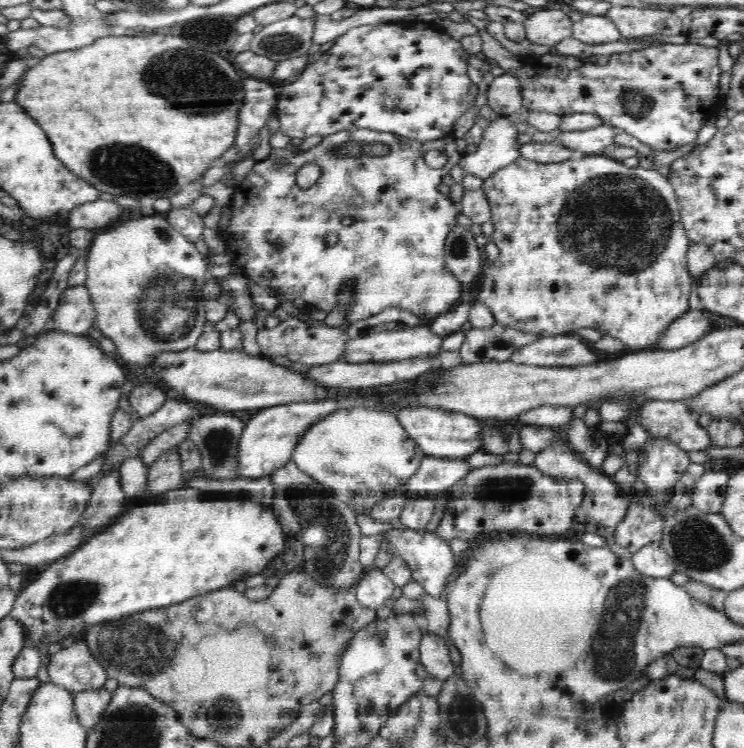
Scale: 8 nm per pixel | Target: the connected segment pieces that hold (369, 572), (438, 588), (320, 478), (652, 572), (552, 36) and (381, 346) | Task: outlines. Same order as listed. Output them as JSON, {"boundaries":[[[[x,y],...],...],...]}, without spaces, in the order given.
{"boundaries":[[[[372,564],[370,568],[362,570],[354,593],[359,604],[376,611],[380,610],[391,598],[395,587],[395,584],[386,578],[383,569],[377,569]]],[[[391,529],[380,534],[381,538],[385,538],[392,544],[393,556],[399,556],[406,566],[411,570],[413,579],[422,584],[424,590],[428,595],[434,598],[447,599],[448,594],[446,588],[450,574],[456,570],[458,564],[458,557],[452,553],[452,549],[445,541],[438,535],[429,532],[423,532],[410,529]]],[[[358,407],[335,410],[311,424],[294,447],[291,460],[304,474],[331,488],[334,496],[338,496],[356,514],[368,515],[380,500],[416,474],[424,456],[392,410]]],[[[658,542],[646,544],[630,560],[638,572],[654,578],[670,578],[676,570],[674,561]]],[[[539,8],[526,16],[523,25],[530,42],[552,47],[573,36],[574,23],[561,9]]],[[[429,327],[404,328],[388,332],[374,332],[346,341],[341,360],[350,364],[366,362],[396,362],[418,357],[434,357],[441,352],[443,337],[436,336]]]]}

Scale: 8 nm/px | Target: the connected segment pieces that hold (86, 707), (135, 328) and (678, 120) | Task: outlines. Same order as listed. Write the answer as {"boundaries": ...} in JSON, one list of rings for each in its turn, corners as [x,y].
{"boundaries":[[[[102,688],[96,691],[84,691],[73,694],[74,710],[79,723],[92,730],[100,720],[102,713],[111,701],[111,693]]],[[[162,214],[143,216],[138,219],[131,219],[124,224],[116,224],[106,232],[98,234],[87,249],[87,281],[85,287],[88,289],[95,308],[95,327],[100,329],[104,337],[108,337],[116,344],[116,352],[120,354],[123,360],[131,366],[144,366],[150,368],[153,358],[161,352],[184,352],[186,349],[194,348],[200,334],[209,328],[206,318],[206,303],[203,302],[202,290],[206,284],[207,267],[206,258],[198,253],[196,246],[191,240],[182,236],[177,230],[174,230],[166,217]]],[[[657,43],[648,48],[640,48],[640,50],[632,50],[632,52],[616,52],[616,54],[596,55],[596,56],[568,56],[558,52],[551,54],[546,53],[540,57],[539,75],[541,82],[524,82],[524,78],[518,78],[521,84],[521,95],[523,98],[524,110],[539,110],[542,112],[551,112],[552,114],[562,117],[570,115],[572,112],[587,112],[598,116],[602,121],[614,128],[620,128],[623,132],[634,136],[640,142],[650,146],[652,151],[668,151],[672,152],[684,145],[694,143],[698,133],[705,126],[705,121],[712,115],[718,113],[718,108],[724,101],[724,95],[720,94],[720,74],[722,69],[718,65],[718,48],[706,47],[693,43],[673,44],[673,43]]]]}

